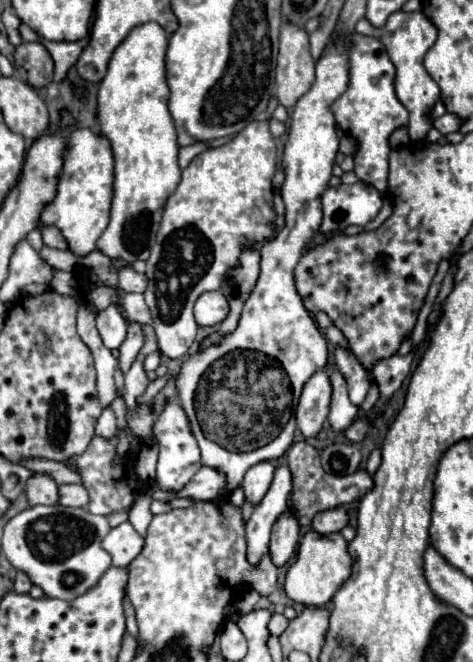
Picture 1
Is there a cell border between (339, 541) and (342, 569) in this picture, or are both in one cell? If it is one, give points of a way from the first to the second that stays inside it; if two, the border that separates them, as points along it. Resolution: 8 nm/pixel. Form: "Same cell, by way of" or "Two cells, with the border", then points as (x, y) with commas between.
Same cell, by way of (335, 564)

